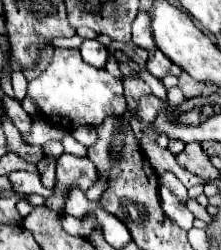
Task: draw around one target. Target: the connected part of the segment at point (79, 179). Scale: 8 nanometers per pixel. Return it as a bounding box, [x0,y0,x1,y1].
[45,155,97,215]

